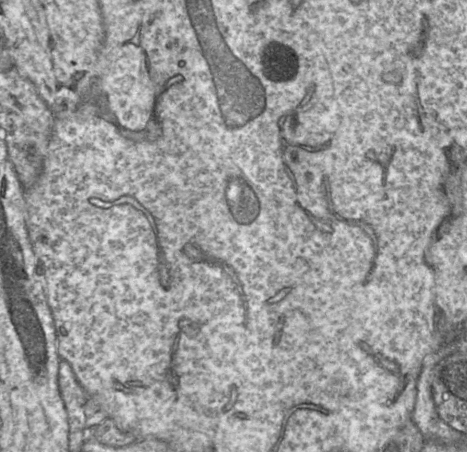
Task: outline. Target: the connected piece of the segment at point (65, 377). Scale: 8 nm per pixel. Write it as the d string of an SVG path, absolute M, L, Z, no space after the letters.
M62 359L59 362L58 385L67 413L68 426L86 427L84 410L88 395L76 379L70 364Z

